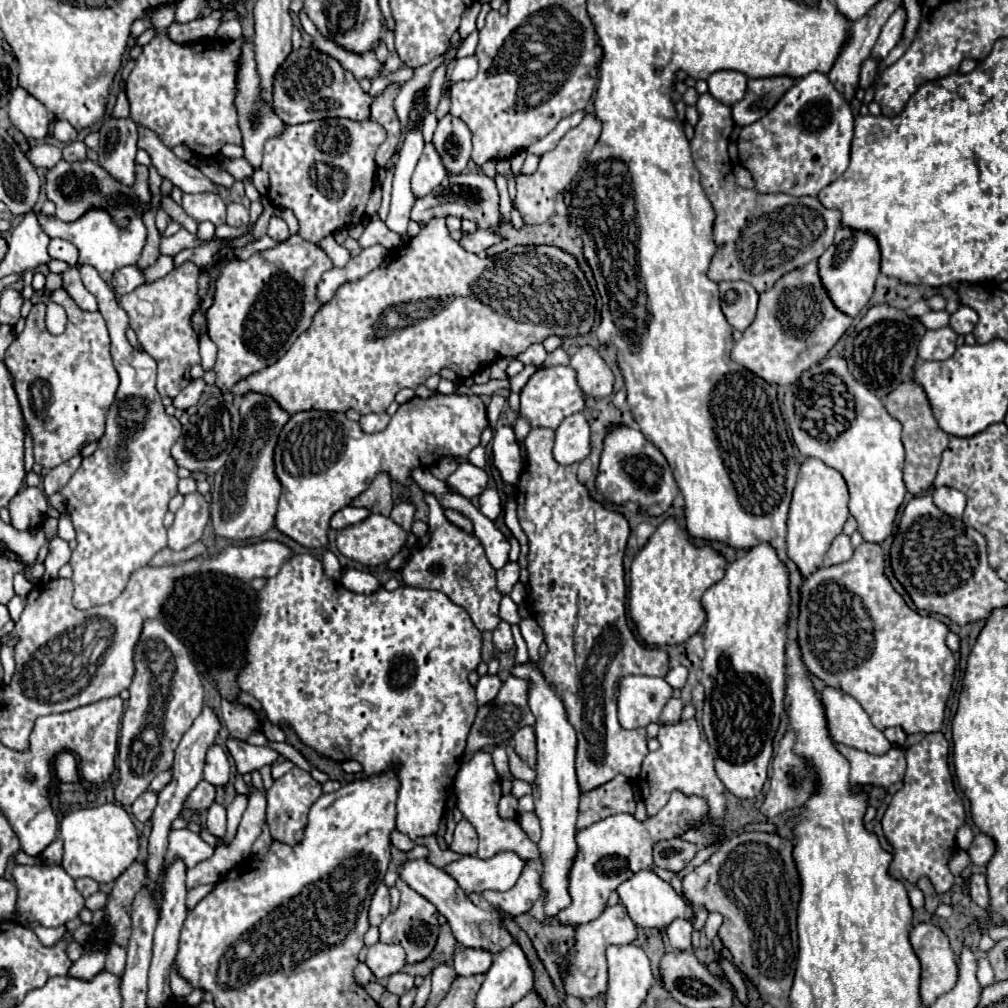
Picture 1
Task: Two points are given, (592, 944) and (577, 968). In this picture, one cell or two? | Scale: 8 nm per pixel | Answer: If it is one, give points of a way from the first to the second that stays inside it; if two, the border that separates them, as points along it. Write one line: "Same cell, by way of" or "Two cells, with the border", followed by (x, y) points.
Same cell, by way of (583, 956)

